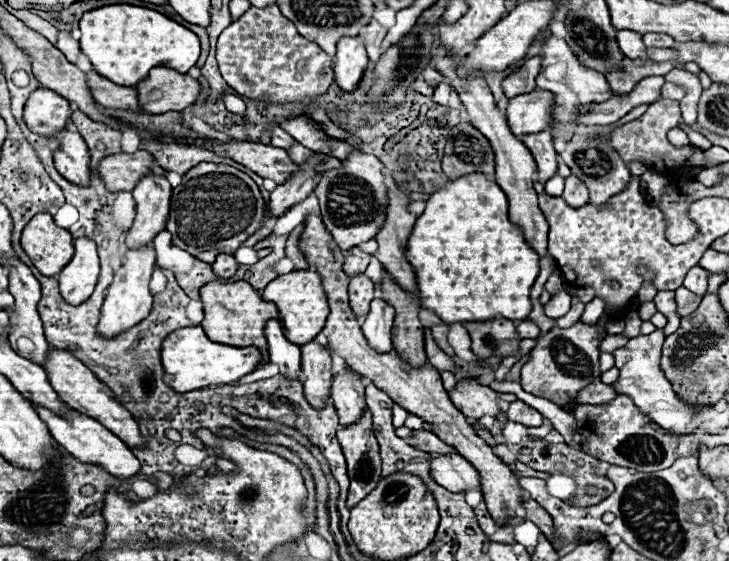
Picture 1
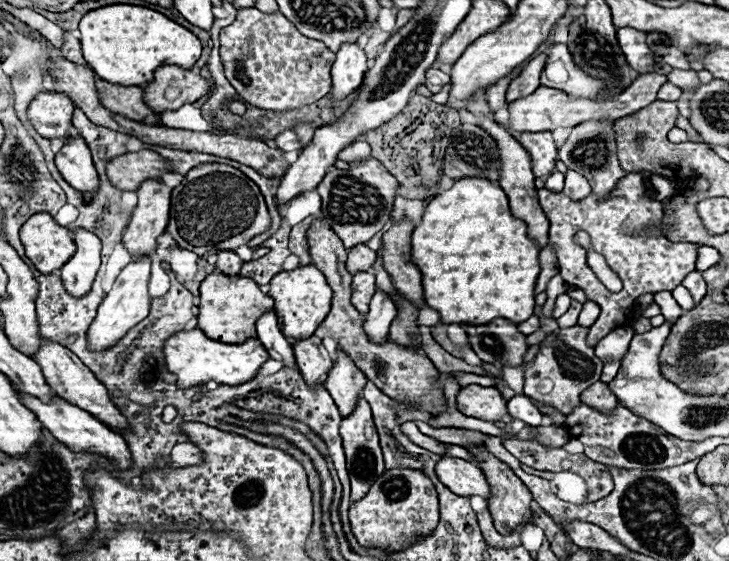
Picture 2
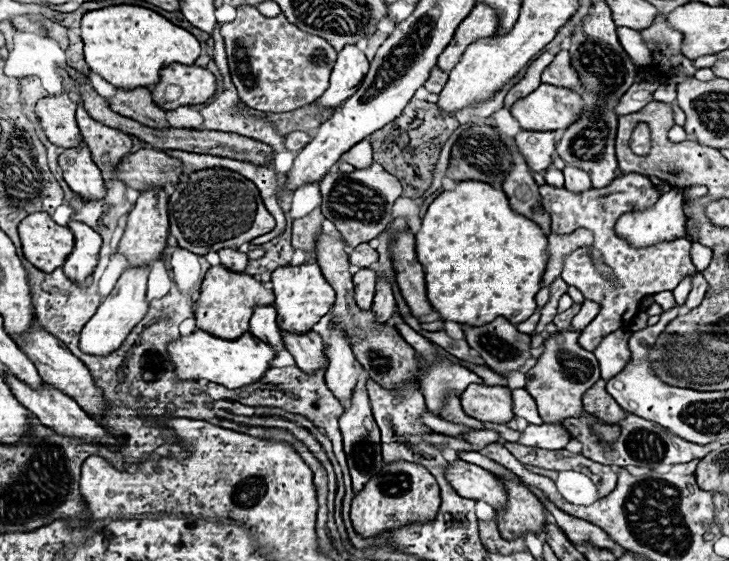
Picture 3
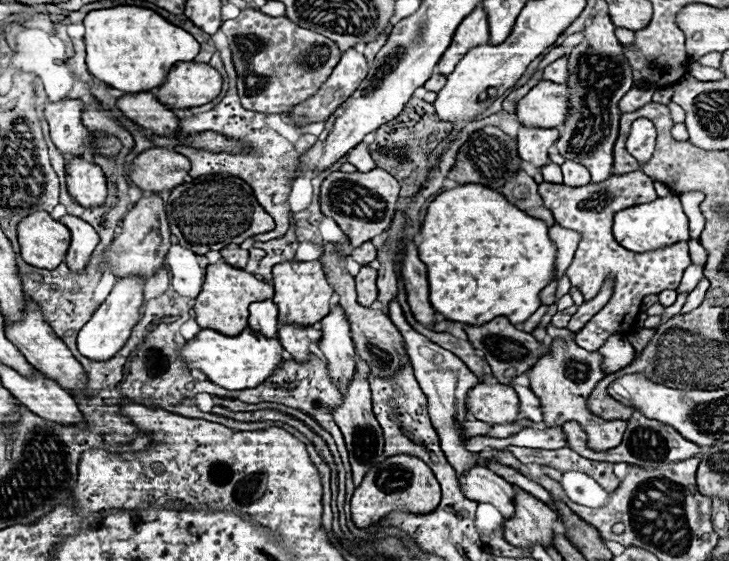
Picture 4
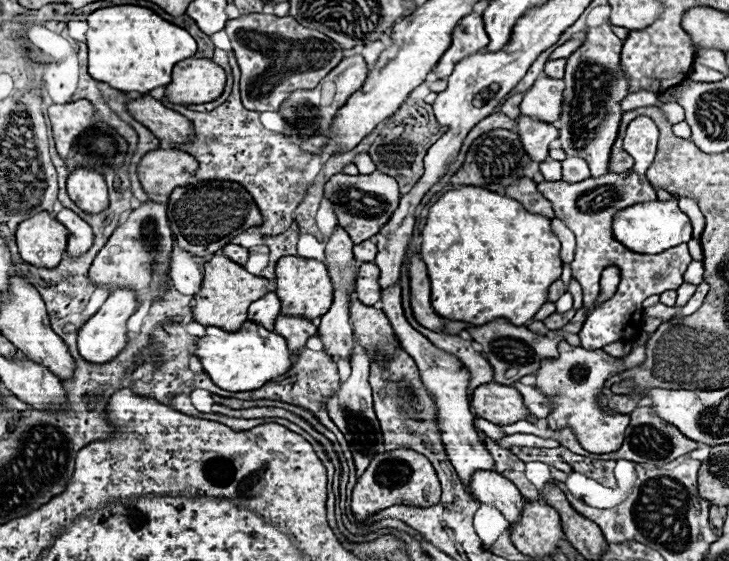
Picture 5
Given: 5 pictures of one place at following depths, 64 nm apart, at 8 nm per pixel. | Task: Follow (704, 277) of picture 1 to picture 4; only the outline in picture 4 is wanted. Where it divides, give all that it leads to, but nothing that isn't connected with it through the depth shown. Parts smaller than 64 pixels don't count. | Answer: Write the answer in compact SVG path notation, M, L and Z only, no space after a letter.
M702 278L702 280L698 282L698 286L696 286L696 288L694 288L694 290L688 294L688 298L686 298L686 304L684 304L682 312L690 312L690 310L698 308L698 306L702 304L702 300L704 300L704 294L706 294L708 286L710 286L710 282L706 282L706 278Z

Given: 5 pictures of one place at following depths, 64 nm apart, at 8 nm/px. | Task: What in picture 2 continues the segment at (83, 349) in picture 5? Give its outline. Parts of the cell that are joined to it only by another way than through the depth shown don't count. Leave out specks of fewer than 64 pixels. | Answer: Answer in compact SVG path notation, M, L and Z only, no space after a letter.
M132 256L132 262L122 268L112 290L98 306L98 314L94 322L90 324L88 342L92 350L104 350L108 346L114 346L130 328L134 328L138 322L142 322L148 316L150 310L148 280L150 280L150 256Z

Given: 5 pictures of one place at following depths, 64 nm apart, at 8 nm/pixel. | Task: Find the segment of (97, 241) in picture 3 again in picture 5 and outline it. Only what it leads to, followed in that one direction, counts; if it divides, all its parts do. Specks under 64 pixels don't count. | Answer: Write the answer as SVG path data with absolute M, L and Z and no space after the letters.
M62 208L62 212L56 218L58 218L58 222L62 222L68 228L68 234L70 234L66 254L70 258L78 258L78 256L86 254L90 250L90 246L94 244L92 228L78 214L74 214L68 208Z

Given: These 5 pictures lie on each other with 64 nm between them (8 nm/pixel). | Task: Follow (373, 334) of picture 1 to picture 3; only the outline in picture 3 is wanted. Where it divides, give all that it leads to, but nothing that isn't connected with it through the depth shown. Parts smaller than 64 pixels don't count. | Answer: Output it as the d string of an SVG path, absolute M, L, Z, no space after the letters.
M378 280L376 296L374 296L370 310L376 314L376 322L382 322L382 324L386 324L394 316L396 302L394 302L394 296L392 296L392 288L386 280Z

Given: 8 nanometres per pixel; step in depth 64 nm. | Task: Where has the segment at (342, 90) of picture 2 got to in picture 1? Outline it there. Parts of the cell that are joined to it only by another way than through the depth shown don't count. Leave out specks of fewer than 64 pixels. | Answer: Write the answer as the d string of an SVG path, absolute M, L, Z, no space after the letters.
M360 36L340 38L338 52L336 52L336 64L334 64L336 84L344 92L352 92L358 86L366 66L368 66L368 54L366 54L362 38Z

